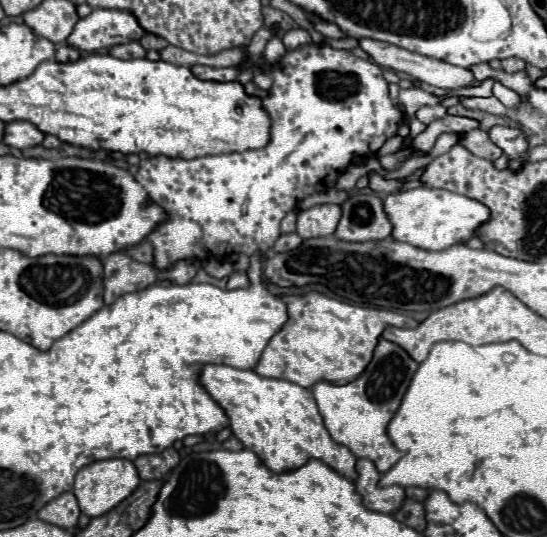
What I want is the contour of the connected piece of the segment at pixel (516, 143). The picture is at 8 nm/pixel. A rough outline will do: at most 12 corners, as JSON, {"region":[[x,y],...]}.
{"region":[[495,125],[491,141],[519,171],[527,163],[527,141],[521,129]]}

